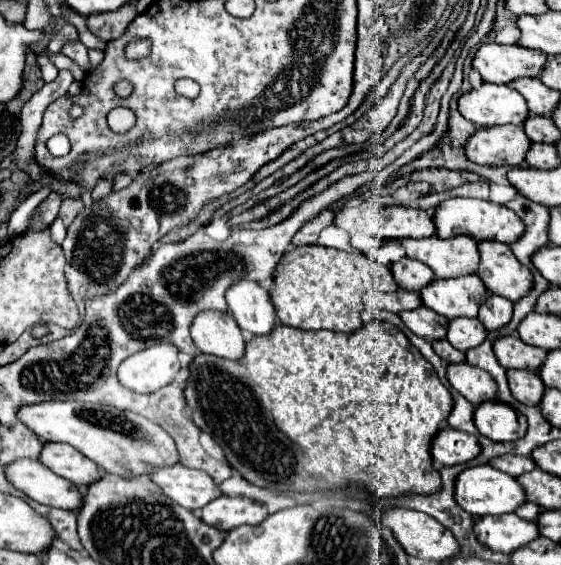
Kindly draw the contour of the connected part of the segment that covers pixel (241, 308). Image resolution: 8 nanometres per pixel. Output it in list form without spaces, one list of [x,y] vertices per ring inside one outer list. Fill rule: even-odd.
[[[250,280],[232,284],[226,292],[226,302],[232,318],[242,330],[254,336],[266,336],[276,326],[276,310],[268,292]]]

